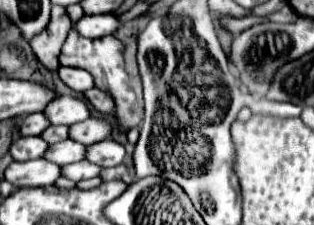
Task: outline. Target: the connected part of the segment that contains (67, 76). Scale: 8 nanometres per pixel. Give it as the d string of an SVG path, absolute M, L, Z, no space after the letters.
M62 68L60 78L62 78L62 82L66 82L66 86L70 86L76 92L86 92L96 86L92 74L82 68Z

